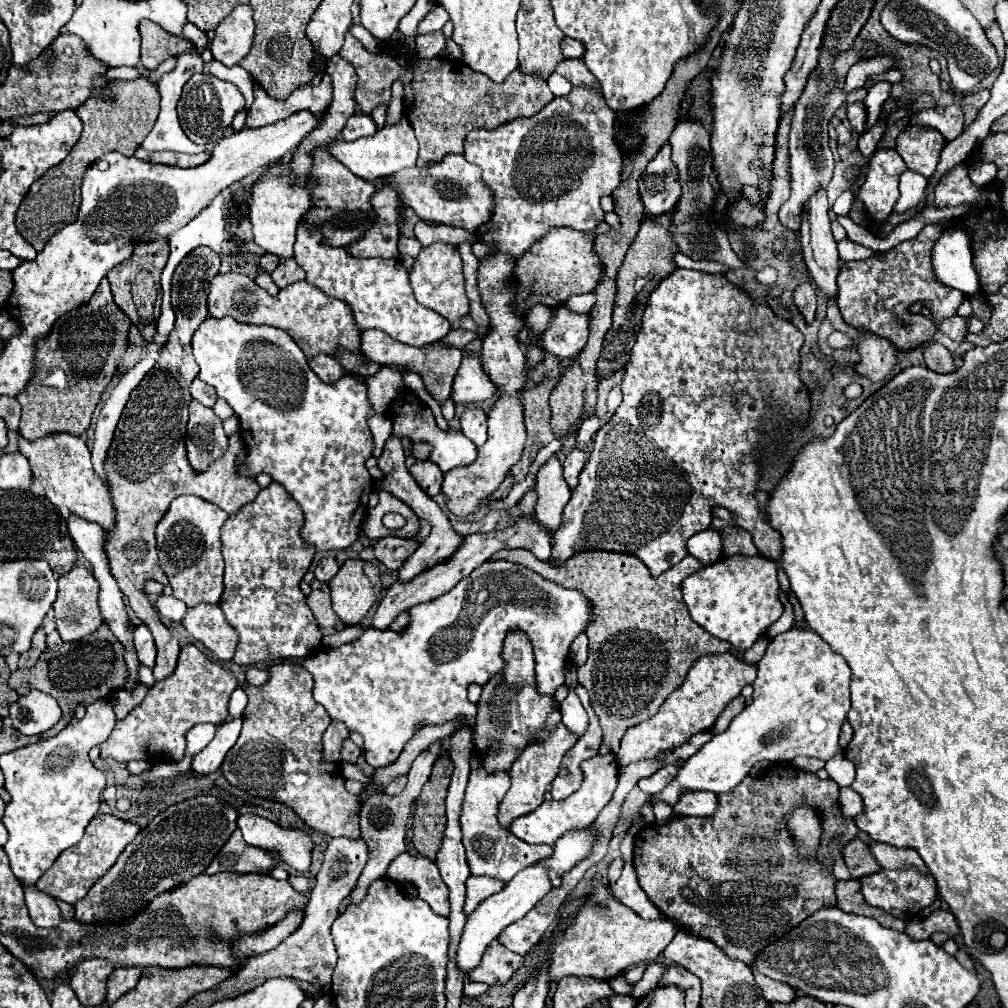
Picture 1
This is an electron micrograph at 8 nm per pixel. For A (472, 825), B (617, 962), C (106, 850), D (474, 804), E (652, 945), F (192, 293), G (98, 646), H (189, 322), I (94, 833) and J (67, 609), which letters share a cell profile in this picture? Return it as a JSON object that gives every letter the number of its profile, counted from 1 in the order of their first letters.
{"A":1,"B":2,"C":3,"D":1,"E":2,"F":4,"G":5,"H":4,"I":3,"J":6}

